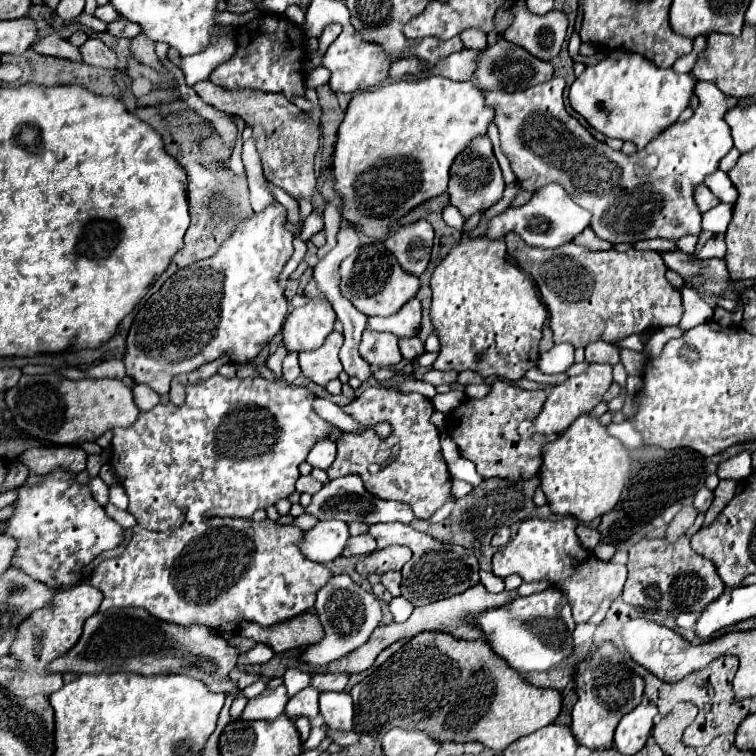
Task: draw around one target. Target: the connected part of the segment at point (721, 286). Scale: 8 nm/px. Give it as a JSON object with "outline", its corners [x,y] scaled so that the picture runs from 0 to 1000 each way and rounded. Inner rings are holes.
{"outline":[[[902,331],[876,333],[876,339],[881,341],[881,352],[886,357],[894,357],[926,386],[942,386],[952,392],[963,381],[963,357],[955,341],[921,344],[918,339],[905,336]]]}

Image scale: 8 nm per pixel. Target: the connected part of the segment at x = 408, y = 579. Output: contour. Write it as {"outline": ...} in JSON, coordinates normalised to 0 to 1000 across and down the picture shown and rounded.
{"outline":[[[529,690],[495,693],[487,698],[487,706],[497,712],[500,722],[532,720],[545,728],[542,743],[532,751],[532,788],[540,791],[548,802],[561,802],[585,791],[603,788],[635,770],[632,741],[624,728],[579,717],[561,704],[550,704],[542,693],[529,693]]]}

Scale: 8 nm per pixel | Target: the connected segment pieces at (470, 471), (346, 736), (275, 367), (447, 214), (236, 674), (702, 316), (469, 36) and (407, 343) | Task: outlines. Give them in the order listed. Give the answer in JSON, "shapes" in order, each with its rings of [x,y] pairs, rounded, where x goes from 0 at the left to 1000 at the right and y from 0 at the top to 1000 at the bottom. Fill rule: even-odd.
{"shapes":[[[[608,606],[603,614],[593,614],[593,619],[595,619],[598,632],[616,635],[616,638],[622,638],[624,643],[632,643],[632,640],[640,635],[640,632],[630,624],[627,611],[622,611],[622,608],[616,608],[616,606]]],[[[431,963],[431,974],[442,981],[442,984],[450,984],[450,987],[466,987],[474,981],[474,971],[466,966],[466,968],[444,968],[439,963]]],[[[370,455],[368,458],[368,463],[354,474],[354,479],[352,479],[352,484],[362,492],[362,497],[365,497],[365,505],[376,505],[376,500],[373,500],[373,476],[378,474],[378,460],[376,460],[376,455]]],[[[593,272],[593,275],[587,275],[585,286],[587,286],[590,296],[595,296],[595,299],[601,299],[601,302],[603,302],[606,307],[611,307],[611,312],[616,310],[616,304],[614,304],[614,296],[616,296],[616,288],[614,288],[614,286],[608,286],[606,275],[601,275],[601,272]]],[[[310,884],[307,889],[304,889],[304,899],[315,907],[315,910],[325,910],[325,907],[331,907],[333,902],[339,902],[344,894],[341,892],[331,892],[331,889],[323,889],[323,886],[315,886],[315,884]]],[[[902,376],[902,397],[905,397],[905,407],[907,407],[907,413],[897,429],[902,437],[913,437],[923,429],[942,423],[944,410],[929,397],[929,389],[921,386],[915,378]]],[[[627,37],[614,40],[608,45],[608,53],[616,63],[627,63],[627,66],[640,66],[640,61],[643,61],[643,45],[635,40],[627,40]]],[[[545,444],[545,447],[529,447],[529,466],[537,476],[548,476],[553,474],[556,468],[561,468],[561,455],[556,452],[553,444]]]]}

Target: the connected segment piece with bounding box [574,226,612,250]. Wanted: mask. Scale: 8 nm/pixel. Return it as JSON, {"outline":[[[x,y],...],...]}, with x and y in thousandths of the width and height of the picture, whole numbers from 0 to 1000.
{"outline":[[[778,299],[775,304],[770,304],[770,307],[759,315],[759,320],[767,323],[767,325],[775,325],[775,328],[780,328],[780,331],[804,331],[804,328],[810,328],[810,323],[804,323],[802,317],[794,317],[780,299]]]}

